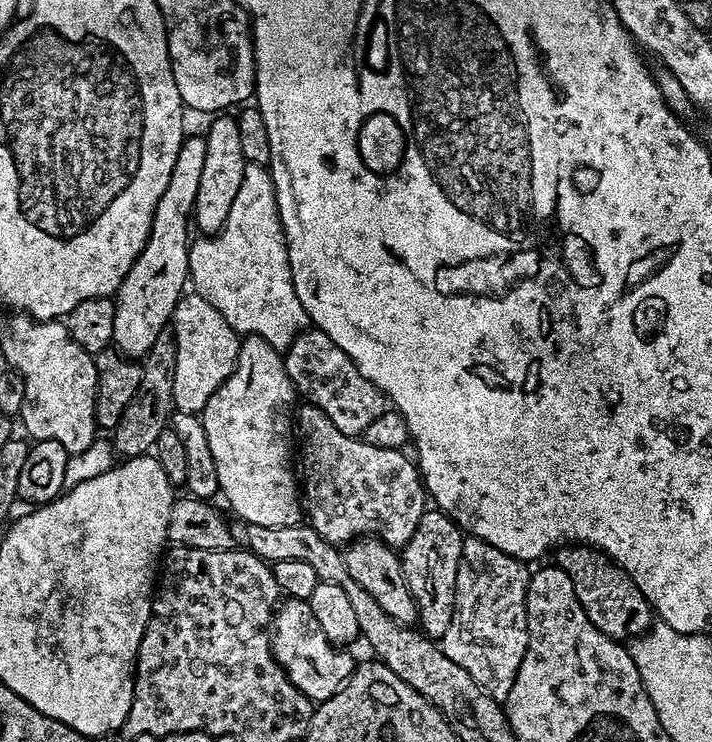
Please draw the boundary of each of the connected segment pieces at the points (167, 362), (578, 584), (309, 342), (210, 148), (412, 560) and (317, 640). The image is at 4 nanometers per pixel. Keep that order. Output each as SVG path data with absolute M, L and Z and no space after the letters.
M172 334L159 336L142 358L142 382L132 401L126 406L118 426L114 429L114 447L121 457L142 456L153 451L158 435L173 419L175 409L174 370L176 338Z
M560 546L555 549L555 563L570 578L574 595L586 610L586 618L602 630L611 640L631 642L644 635L654 623L654 609L648 600L634 586L632 576L626 574L617 564L612 563L603 552L587 546Z
M312 326L299 332L292 345L283 353L284 365L287 366L296 391L307 403L317 404L322 411L345 435L359 437L375 419L386 411L386 397L380 389L373 386L368 379L356 368L356 363L348 357L330 338L319 328Z
M224 114L220 116L206 131L206 158L202 162L202 176L198 182L198 194L196 195L196 206L194 209L194 224L201 228L201 233L215 234L224 225L226 214L230 212L230 206L234 204L234 197L238 194L238 186L242 186L242 174L244 173L245 158L242 154L242 141L238 139L238 126L236 116Z
M436 508L427 509L419 519L418 528L404 545L400 557L412 597L416 602L421 631L432 639L443 639L453 620L456 600L457 568L465 537L451 517Z
M285 599L279 605L278 611L274 617L274 627L272 634L272 652L276 655L276 660L284 668L284 673L294 682L302 694L306 694L308 699L313 702L319 702L330 698L346 683L352 676L354 659L352 660L351 651L343 647L334 645L326 634L322 634L322 626L318 626L318 618L314 618L314 610L310 610L307 600L289 600Z

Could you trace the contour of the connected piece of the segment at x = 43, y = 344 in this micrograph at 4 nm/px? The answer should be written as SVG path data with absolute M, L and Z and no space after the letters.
M23 319L14 321L4 336L4 356L26 386L19 419L24 420L24 428L33 441L62 442L69 454L86 450L98 436L93 353L82 350L82 346L74 342L67 323Z

